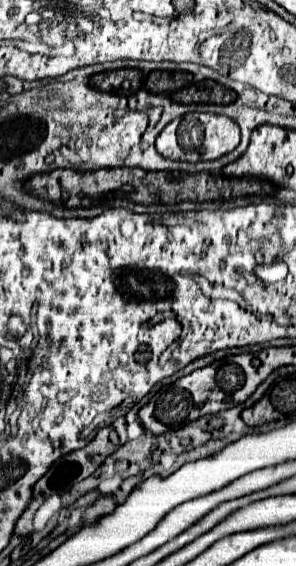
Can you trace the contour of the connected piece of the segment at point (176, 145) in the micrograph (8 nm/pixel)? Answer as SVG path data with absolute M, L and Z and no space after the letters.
M192 112L186 116L180 116L172 120L158 136L156 140L156 150L170 160L180 160L180 162L200 162L200 160L216 160L228 152L232 152L240 144L240 130L238 124L228 118L228 116L214 116L214 114L202 114Z

